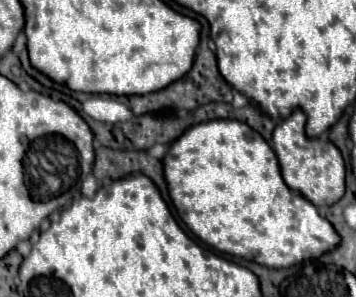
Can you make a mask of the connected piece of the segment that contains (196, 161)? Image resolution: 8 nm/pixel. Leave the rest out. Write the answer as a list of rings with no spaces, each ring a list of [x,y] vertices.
[[[216,119],[186,129],[178,139],[170,143],[162,165],[168,193],[180,219],[198,239],[220,253],[242,257],[264,267],[282,269],[292,267],[304,259],[320,257],[340,243],[338,233],[324,217],[320,217],[318,209],[308,199],[286,187],[274,151],[262,139],[262,135],[258,135],[246,123]]]

